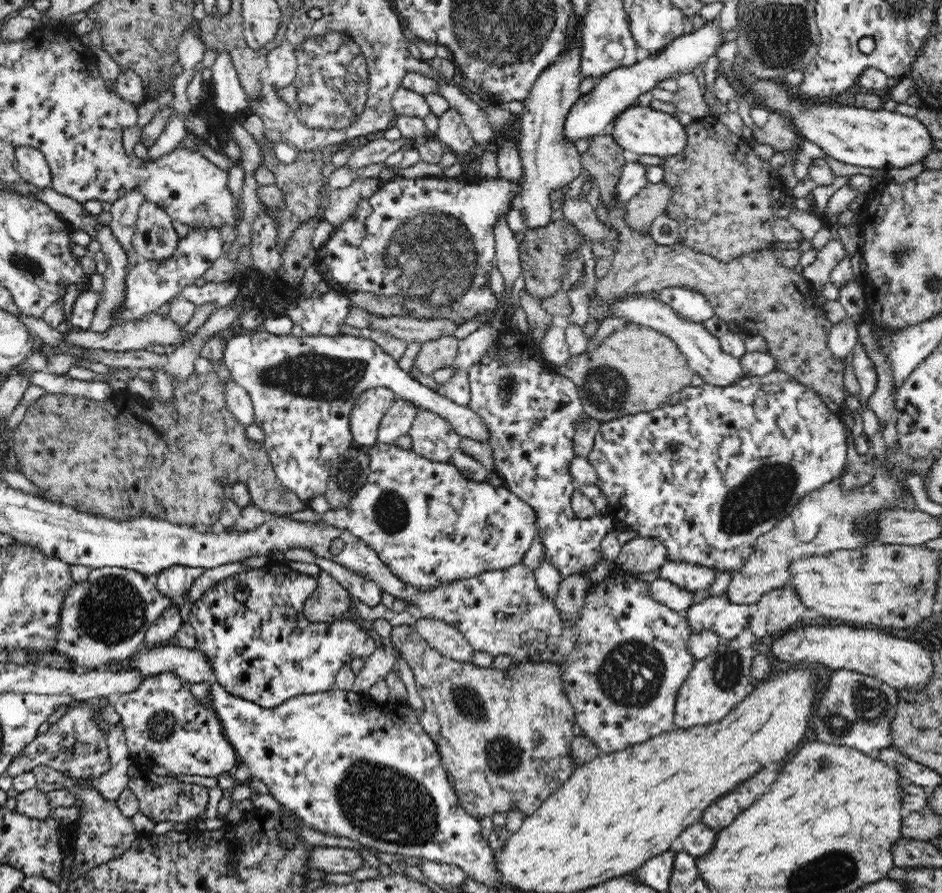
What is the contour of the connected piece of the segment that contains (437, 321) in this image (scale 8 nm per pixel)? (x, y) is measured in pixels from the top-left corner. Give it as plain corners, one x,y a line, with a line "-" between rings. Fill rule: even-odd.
411,315
371,318
370,330
383,330
392,336
400,337
407,343
436,340
440,336
450,336
460,324
449,318
416,318

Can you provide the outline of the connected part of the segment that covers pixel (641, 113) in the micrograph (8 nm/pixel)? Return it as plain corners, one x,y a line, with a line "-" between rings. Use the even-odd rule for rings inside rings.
636,105
622,112
608,129
610,136
622,150
644,156
672,157
684,151
687,142
685,126
670,114
651,107

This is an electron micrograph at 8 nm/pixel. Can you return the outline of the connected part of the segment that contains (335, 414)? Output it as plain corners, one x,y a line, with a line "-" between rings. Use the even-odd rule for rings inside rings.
242,332
241,334
228,338
224,342
224,350
222,350
222,360
226,367
232,373
233,380
236,381
242,388
246,389
248,395
251,396
251,401
254,407
254,420
255,424
258,425
263,431
265,436
264,445
269,454
270,462
272,463
273,469
275,470
276,476
279,481
288,490
295,492
302,500
311,500
316,496
325,494
327,489
327,482
329,478
330,467
332,462
337,458
340,458
342,454
346,452
350,447
354,446
352,440
352,433
348,428
348,417
350,416
353,404
355,400
366,390
375,389
376,387
388,388
394,393
394,396
398,399
404,399
413,402
416,406
420,406
422,409
431,410
433,413
439,414
442,418
445,418
452,426
453,429
461,436
466,437
478,442
486,442
489,444
491,432
488,430
488,426
482,420
479,414
476,414
470,406
460,406
455,402
452,402
449,398
446,398
443,394
436,393
434,389
426,387
420,382
411,378
409,374
404,372
398,367
398,361
393,359
387,352
384,352
376,342
368,338
367,335
363,337
350,336
340,334
336,336
308,336
296,337
290,335
274,335
268,332
255,333
255,332

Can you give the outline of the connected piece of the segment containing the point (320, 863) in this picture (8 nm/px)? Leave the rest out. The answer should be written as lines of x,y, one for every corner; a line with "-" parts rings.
320,847
311,852
310,865
325,873
352,875
366,863
358,850

